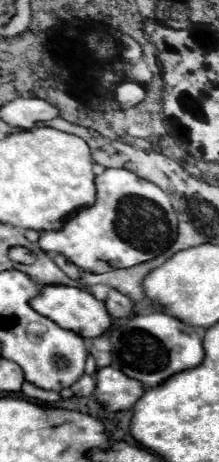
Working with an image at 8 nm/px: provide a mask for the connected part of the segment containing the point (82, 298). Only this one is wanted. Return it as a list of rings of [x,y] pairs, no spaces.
[[[44,285],[40,289],[40,293],[36,297],[30,299],[30,307],[52,319],[56,325],[60,325],[62,329],[74,331],[76,335],[84,337],[84,339],[92,339],[92,337],[100,337],[110,325],[112,325],[112,317],[108,315],[106,307],[102,301],[96,301],[96,297],[92,293],[88,293],[86,289],[80,287],[68,287],[68,285]]]

